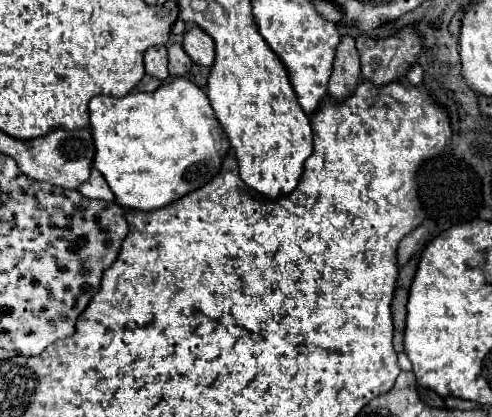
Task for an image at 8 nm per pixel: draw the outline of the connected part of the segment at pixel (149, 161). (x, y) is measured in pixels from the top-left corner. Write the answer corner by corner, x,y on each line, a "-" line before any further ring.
186,78
162,84
154,92
130,92
122,98
94,96
90,128
96,144
94,168
102,172
120,206
154,210
208,184
230,150
206,92

